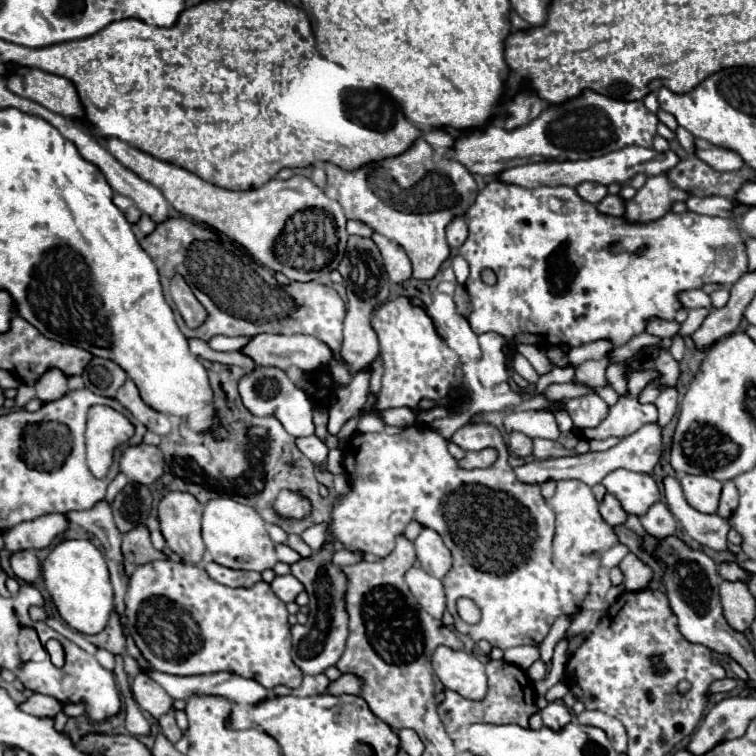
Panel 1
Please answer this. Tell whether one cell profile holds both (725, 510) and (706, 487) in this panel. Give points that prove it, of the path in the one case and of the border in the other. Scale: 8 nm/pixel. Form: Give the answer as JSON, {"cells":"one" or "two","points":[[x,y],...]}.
{"cells":"two","points":[[716,513],[718,511],[723,483]]}

